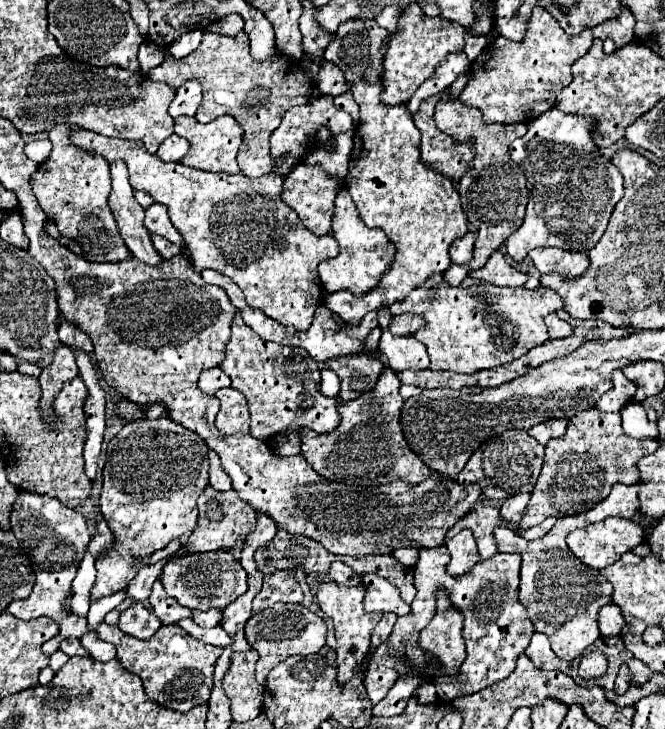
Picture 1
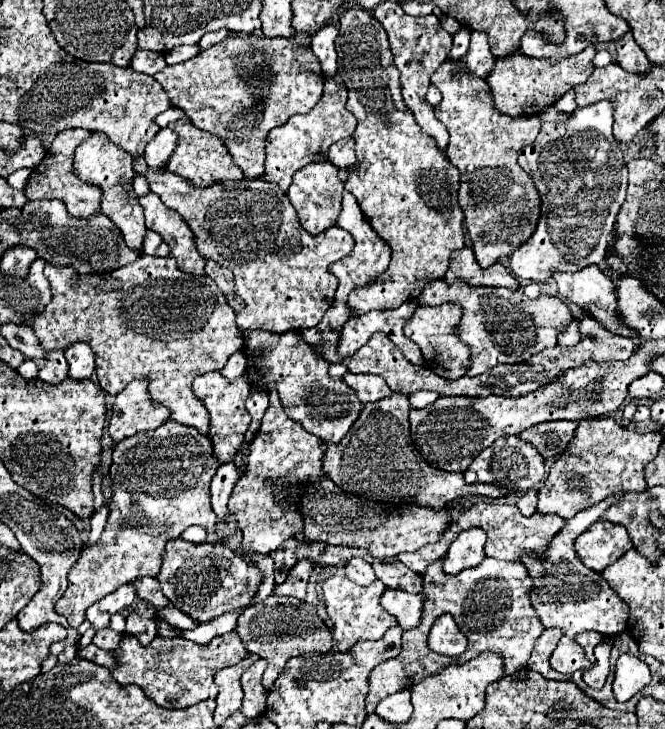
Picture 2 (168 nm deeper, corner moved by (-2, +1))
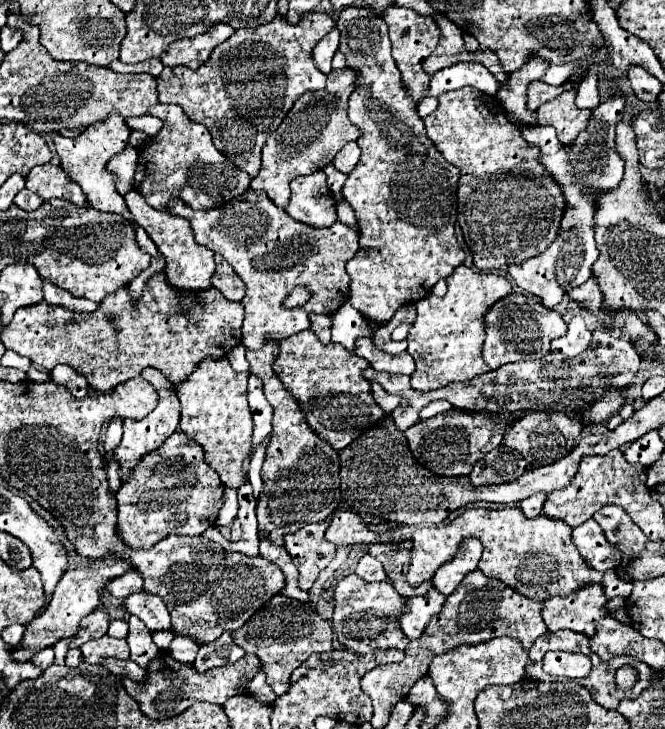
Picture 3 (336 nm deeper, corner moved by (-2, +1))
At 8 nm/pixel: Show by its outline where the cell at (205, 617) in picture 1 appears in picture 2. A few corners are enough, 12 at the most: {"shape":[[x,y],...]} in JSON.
{"shape":[[179,609],[157,611],[175,629],[195,629],[199,623]]}

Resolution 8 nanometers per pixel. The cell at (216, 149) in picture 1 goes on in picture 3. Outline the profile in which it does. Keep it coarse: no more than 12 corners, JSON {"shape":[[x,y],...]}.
{"shape":[[179,105],[137,149],[133,189],[169,211],[221,207],[251,177]]}

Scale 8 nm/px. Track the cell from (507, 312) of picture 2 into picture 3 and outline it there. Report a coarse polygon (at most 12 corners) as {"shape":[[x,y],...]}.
{"shape":[[511,293],[485,317],[491,369],[541,359],[567,323]]}

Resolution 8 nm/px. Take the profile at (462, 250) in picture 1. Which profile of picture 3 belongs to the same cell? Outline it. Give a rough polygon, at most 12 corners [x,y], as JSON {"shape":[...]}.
{"shape":[[465,265],[445,297],[417,301],[411,387],[439,389],[491,371],[483,317],[513,291]]}

